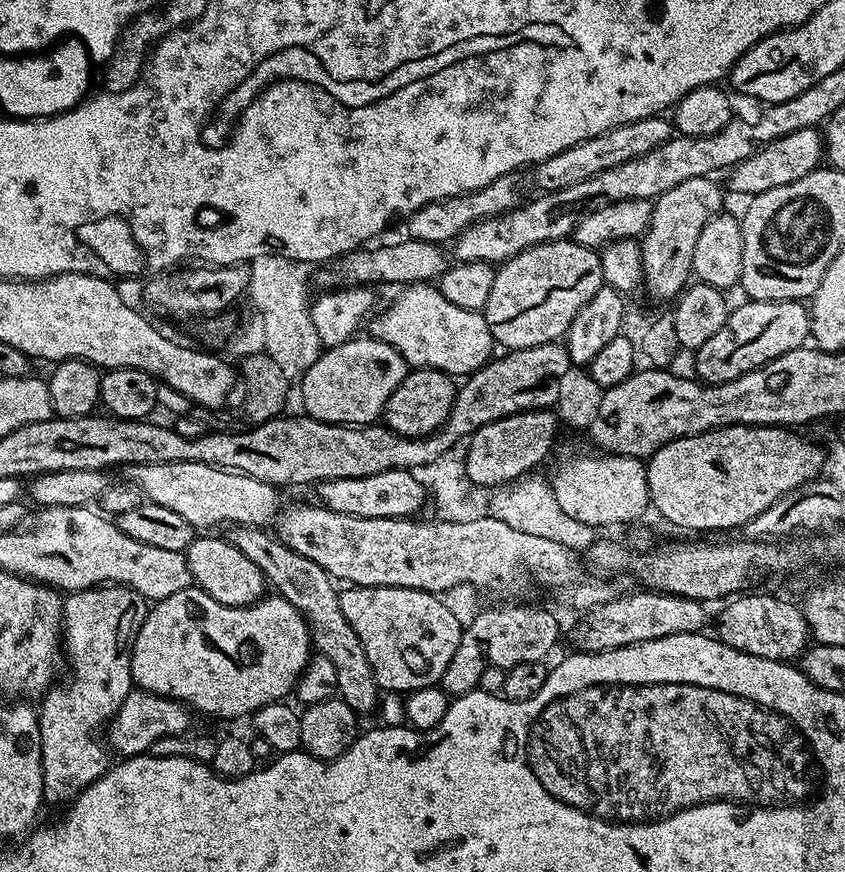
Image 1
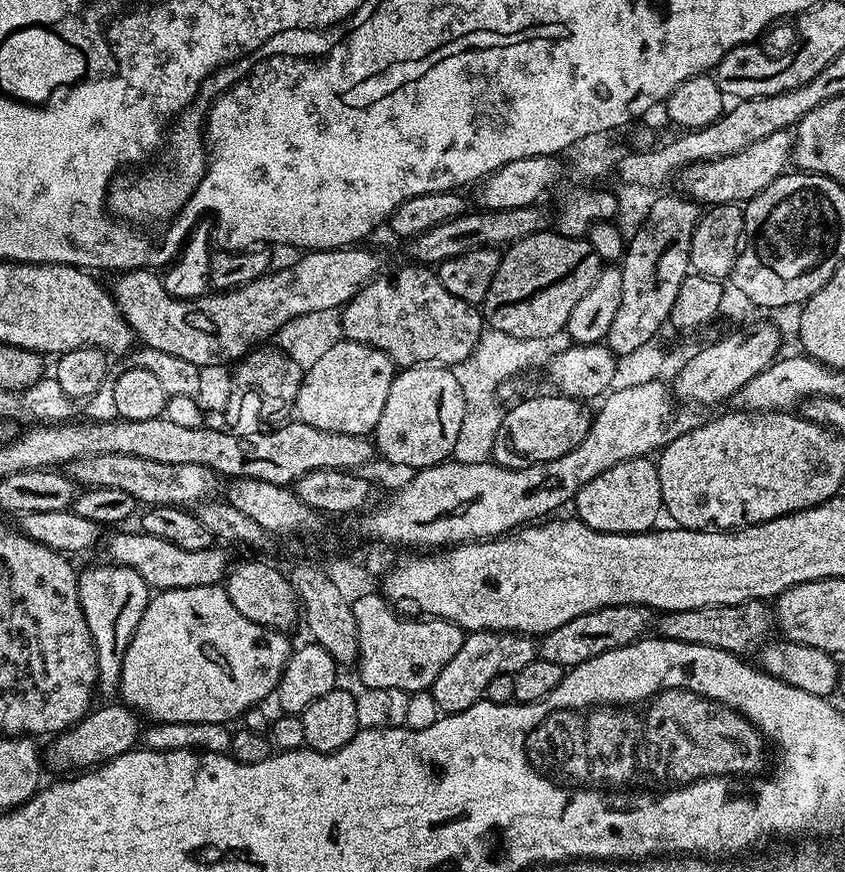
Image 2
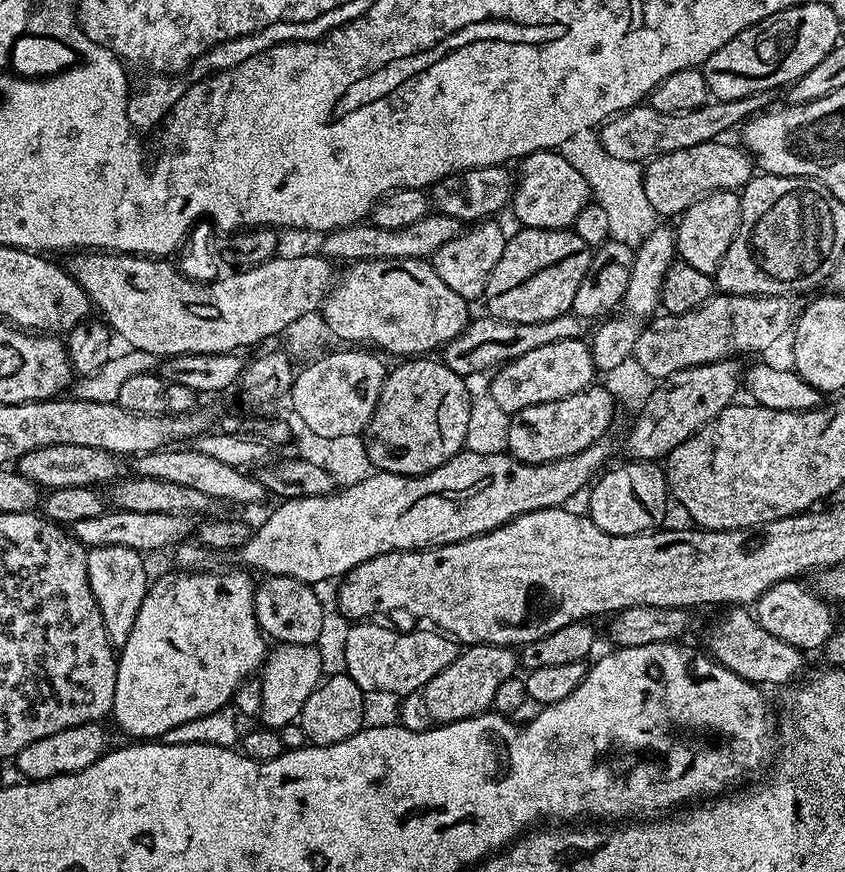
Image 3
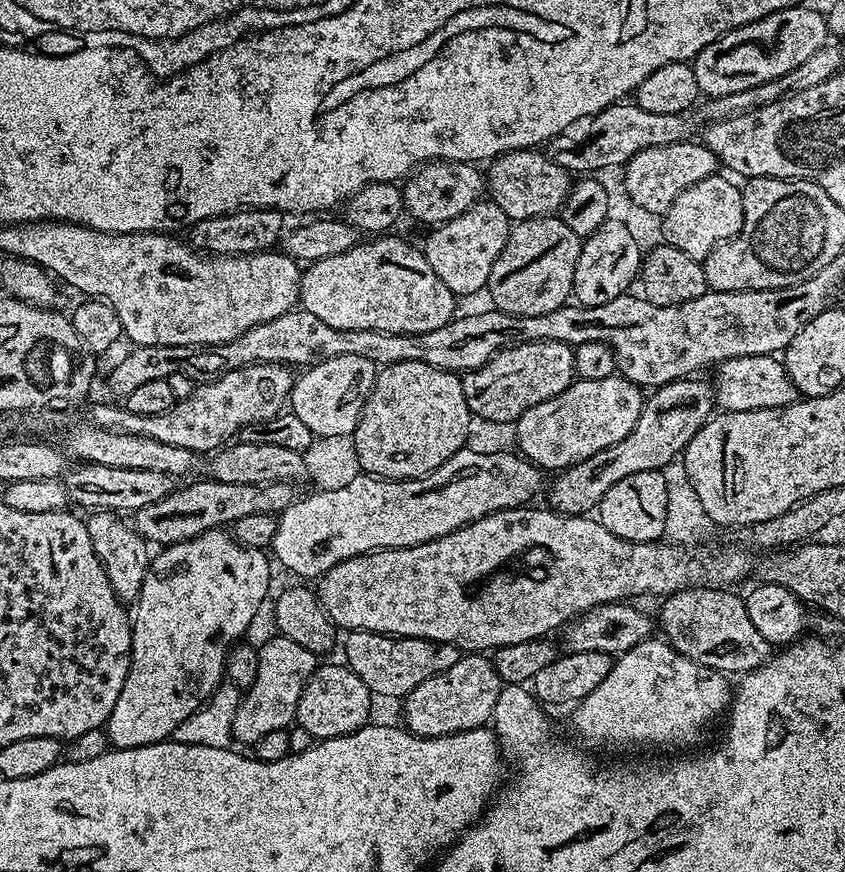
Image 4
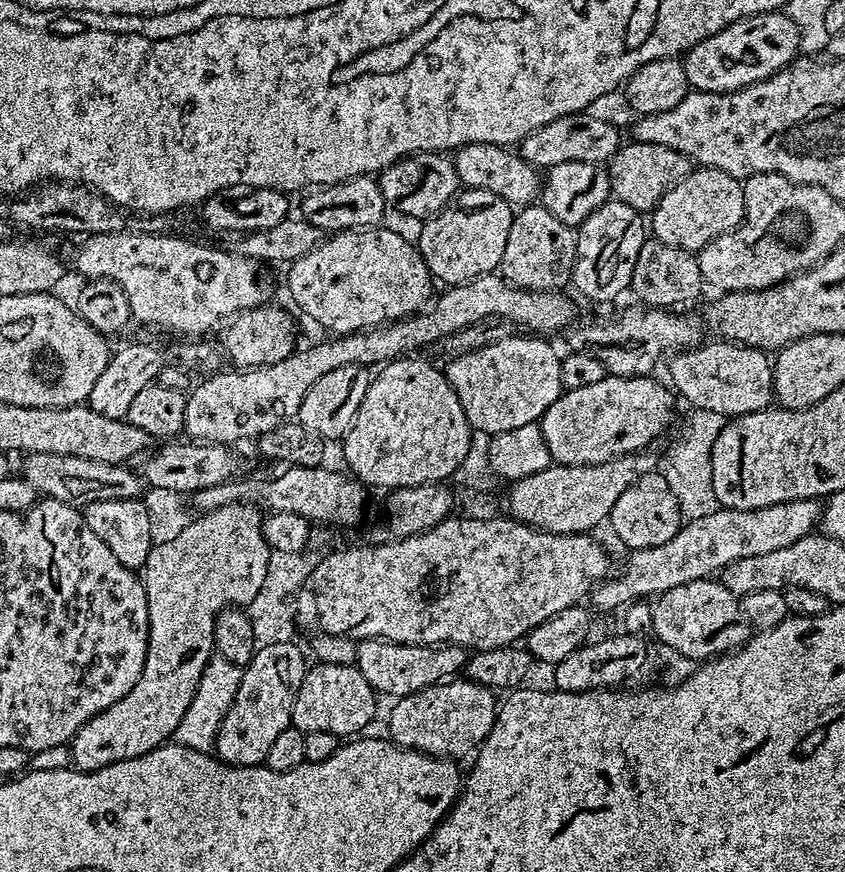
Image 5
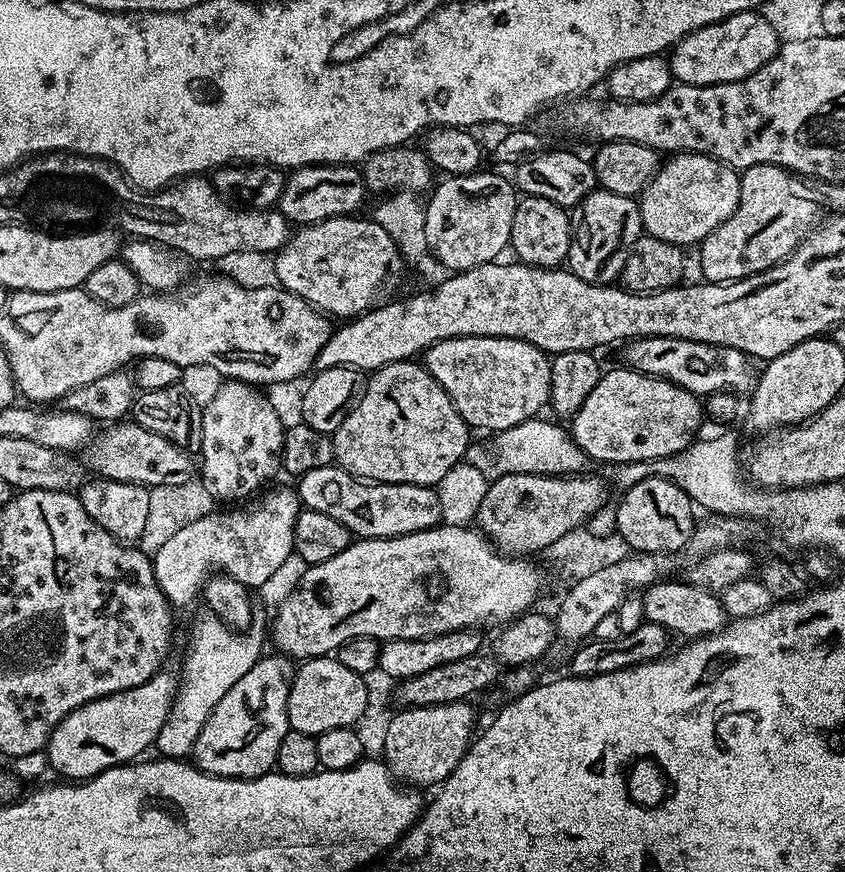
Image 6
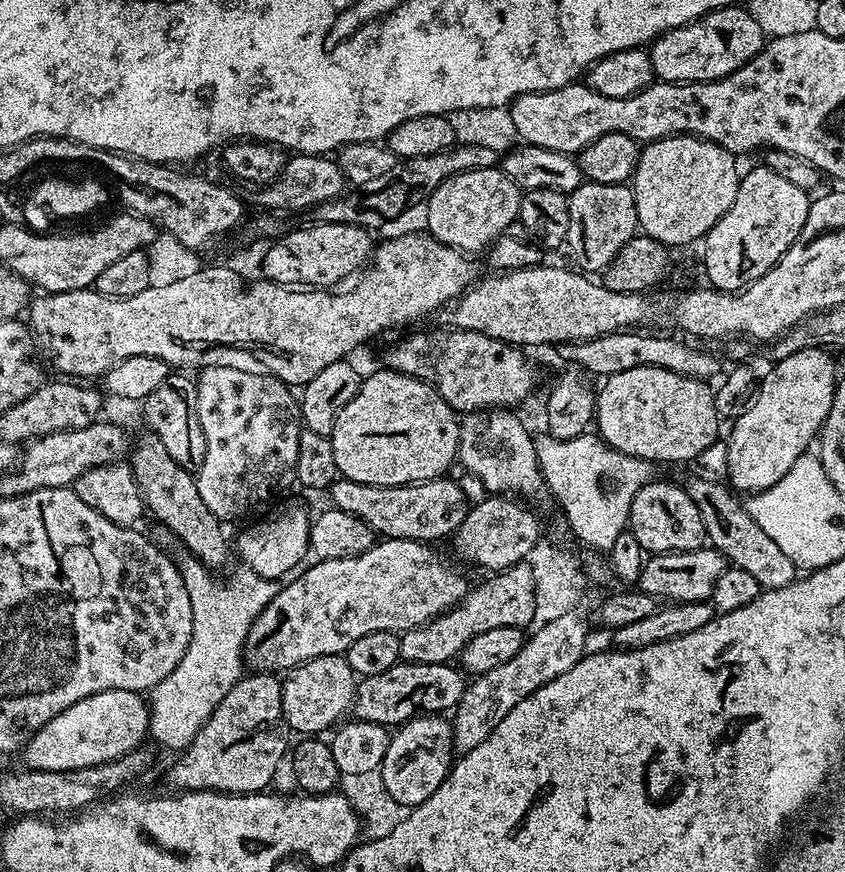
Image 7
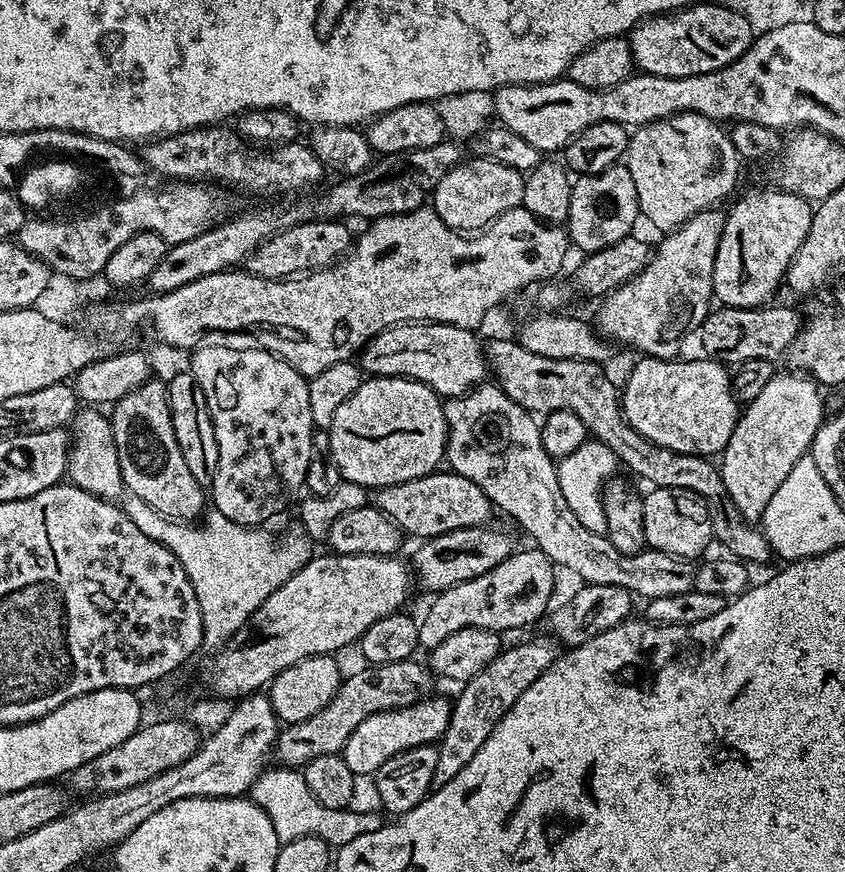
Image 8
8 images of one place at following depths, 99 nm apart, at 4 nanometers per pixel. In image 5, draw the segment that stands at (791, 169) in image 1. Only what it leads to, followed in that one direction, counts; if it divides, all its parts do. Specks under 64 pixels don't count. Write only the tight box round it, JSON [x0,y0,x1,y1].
[606,142,693,214]

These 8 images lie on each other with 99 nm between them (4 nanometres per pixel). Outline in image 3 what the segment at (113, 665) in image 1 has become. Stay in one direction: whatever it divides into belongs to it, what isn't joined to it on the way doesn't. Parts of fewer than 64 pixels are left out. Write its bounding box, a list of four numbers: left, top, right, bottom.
[86,546,150,646]

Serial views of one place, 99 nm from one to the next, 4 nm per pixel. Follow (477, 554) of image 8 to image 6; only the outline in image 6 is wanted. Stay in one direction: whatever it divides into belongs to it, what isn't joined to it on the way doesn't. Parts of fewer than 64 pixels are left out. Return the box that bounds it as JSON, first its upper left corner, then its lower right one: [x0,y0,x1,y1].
[475,472,609,558]

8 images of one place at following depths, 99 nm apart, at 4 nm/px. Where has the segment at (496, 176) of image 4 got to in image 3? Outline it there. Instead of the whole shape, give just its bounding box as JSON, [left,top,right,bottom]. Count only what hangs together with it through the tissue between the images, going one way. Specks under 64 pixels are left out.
[510,150,593,229]

